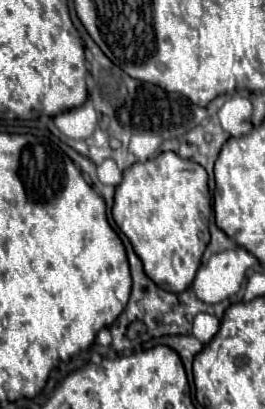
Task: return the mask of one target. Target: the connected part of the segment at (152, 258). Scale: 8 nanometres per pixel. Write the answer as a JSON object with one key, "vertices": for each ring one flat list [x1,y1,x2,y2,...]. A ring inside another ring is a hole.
{"vertices":[[163,151,155,159,145,163,133,163,123,171,123,181,115,189,113,219,117,227,127,235,135,253,143,261,145,273,165,291,185,291,199,269,201,255,209,243,209,215,211,215,211,193,207,187,207,171,191,161,181,159,173,151]]}

